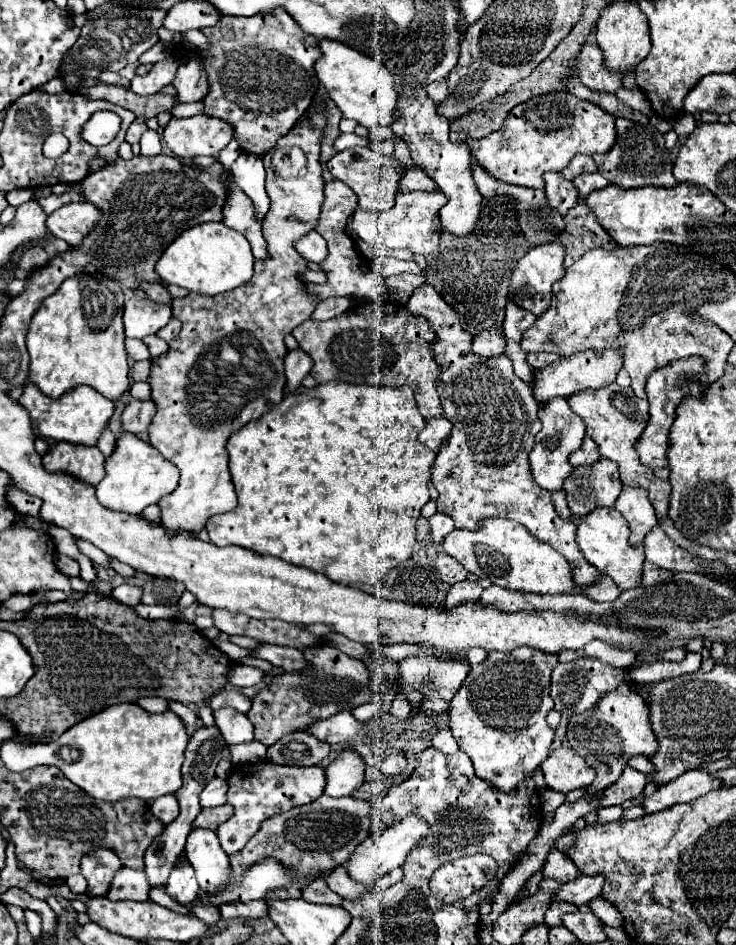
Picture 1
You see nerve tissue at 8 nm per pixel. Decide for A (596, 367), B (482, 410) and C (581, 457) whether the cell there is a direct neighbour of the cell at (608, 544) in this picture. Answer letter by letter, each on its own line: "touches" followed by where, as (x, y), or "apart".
A: apart
B: touches (582, 551)
C: apart

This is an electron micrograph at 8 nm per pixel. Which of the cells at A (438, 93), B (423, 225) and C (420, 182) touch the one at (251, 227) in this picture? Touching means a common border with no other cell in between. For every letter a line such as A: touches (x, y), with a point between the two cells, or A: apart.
A: apart
B: apart
C: apart

